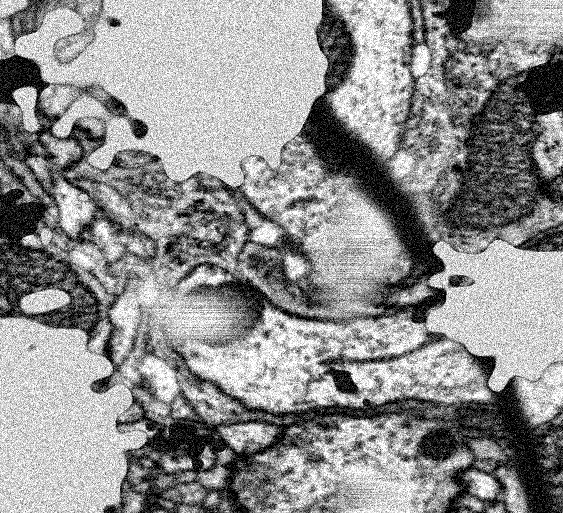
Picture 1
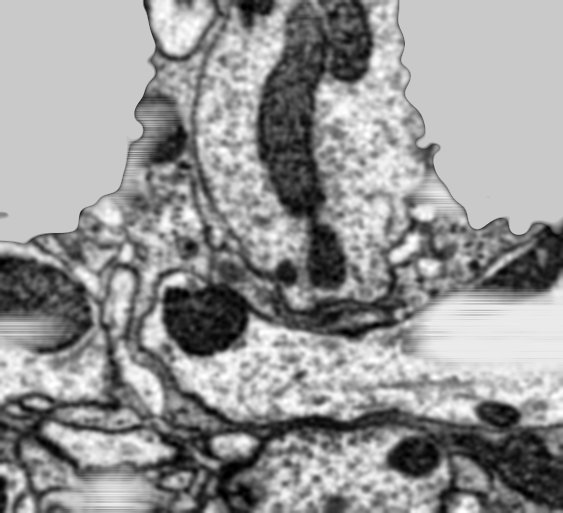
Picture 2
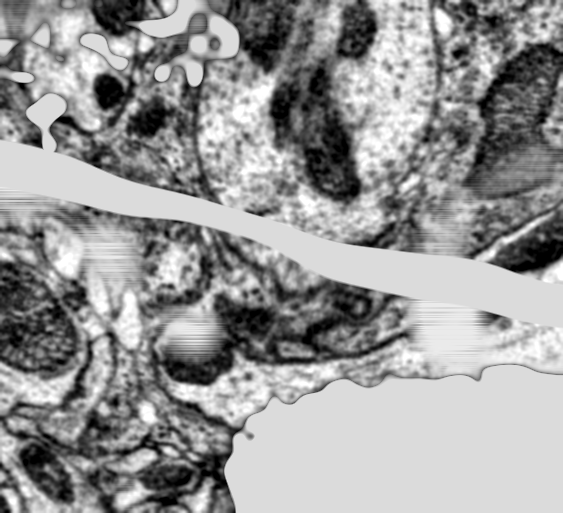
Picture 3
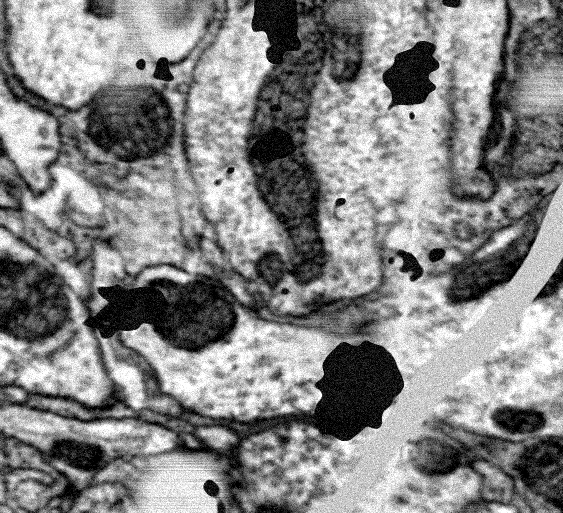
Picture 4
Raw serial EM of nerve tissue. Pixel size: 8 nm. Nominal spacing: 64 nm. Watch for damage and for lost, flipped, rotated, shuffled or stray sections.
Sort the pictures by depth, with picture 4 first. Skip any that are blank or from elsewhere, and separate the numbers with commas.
4, 2, 1, 3

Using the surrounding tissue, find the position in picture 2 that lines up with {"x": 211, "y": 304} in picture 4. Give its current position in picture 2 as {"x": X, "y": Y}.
{"x": 221, "y": 304}

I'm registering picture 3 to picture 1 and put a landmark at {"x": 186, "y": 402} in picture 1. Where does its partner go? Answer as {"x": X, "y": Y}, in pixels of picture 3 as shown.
{"x": 169, "y": 430}

